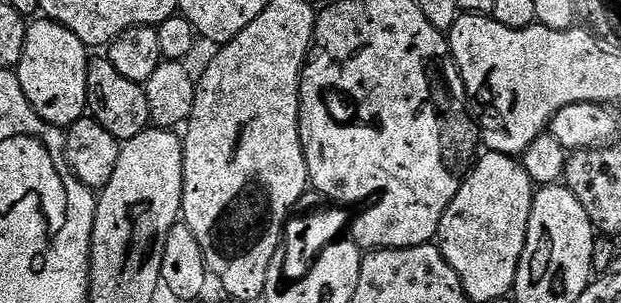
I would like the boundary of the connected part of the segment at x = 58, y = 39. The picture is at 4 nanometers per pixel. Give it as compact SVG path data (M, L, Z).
M39 16L28 25L25 52L21 52L17 73L21 88L37 116L41 116L49 124L66 128L88 113L88 61L89 47L61 23Z

